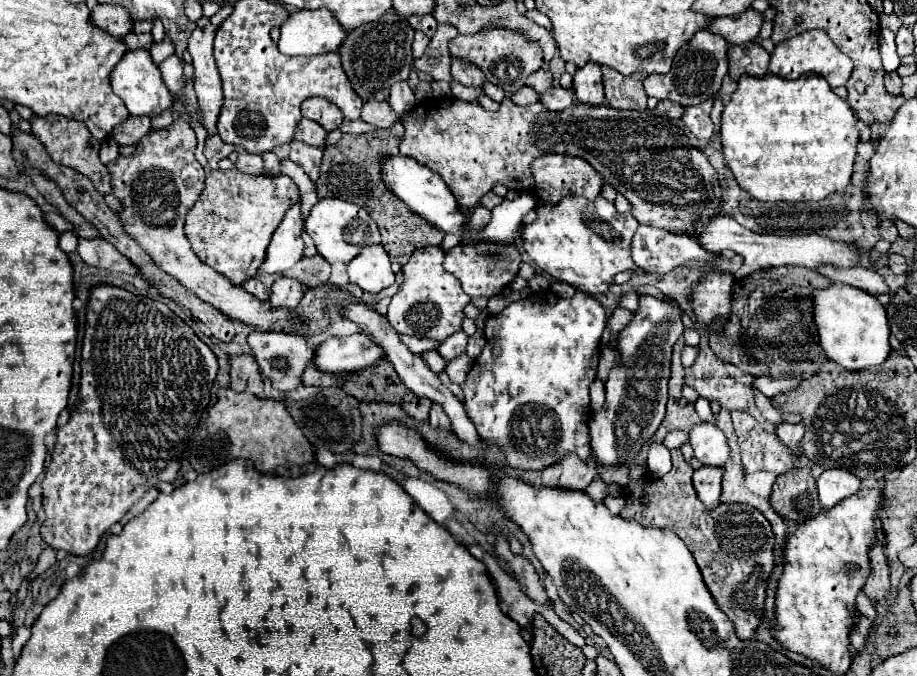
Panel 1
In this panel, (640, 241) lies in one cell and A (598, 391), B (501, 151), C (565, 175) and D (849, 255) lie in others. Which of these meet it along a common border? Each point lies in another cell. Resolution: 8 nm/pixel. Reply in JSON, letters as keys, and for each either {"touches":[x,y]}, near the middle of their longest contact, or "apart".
{"A":"apart","B":{"touches":[665,229]},"C":"apart","D":{"touches":[703,246]}}

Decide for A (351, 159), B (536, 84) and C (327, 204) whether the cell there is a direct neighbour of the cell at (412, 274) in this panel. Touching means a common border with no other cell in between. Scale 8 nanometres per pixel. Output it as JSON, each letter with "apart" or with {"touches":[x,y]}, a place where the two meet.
{"A":{"touches":[416,249]},"B":"apart","C":"apart"}

